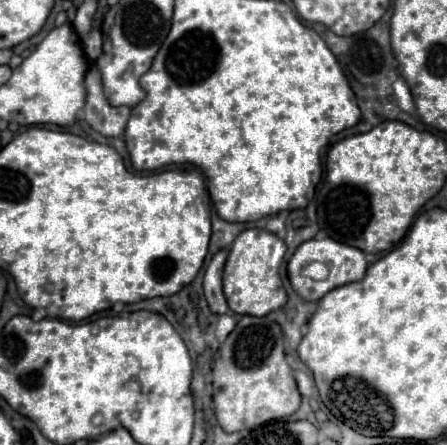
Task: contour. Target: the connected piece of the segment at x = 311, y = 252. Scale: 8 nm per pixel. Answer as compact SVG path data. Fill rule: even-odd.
M322 238L322 240L308 240L304 244L298 246L298 250L294 252L294 256L288 262L288 278L292 288L296 290L296 294L308 302L316 302L320 300L326 292L350 284L350 282L358 282L364 278L368 270L368 262L362 250L340 244L332 238ZM318 262L318 272L310 272L314 270L314 264Z

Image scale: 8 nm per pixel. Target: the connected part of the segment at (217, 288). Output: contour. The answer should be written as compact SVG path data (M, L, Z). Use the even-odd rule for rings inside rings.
M228 250L216 252L206 268L206 274L204 274L204 296L206 296L208 308L214 314L228 314L230 312L226 296L222 292L222 266L226 264L226 254L228 254Z

